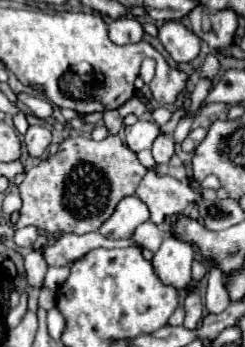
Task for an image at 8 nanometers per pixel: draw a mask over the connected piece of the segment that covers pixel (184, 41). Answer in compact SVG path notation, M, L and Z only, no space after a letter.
M166 21L158 27L158 39L176 63L190 63L200 53L200 39L180 21Z

